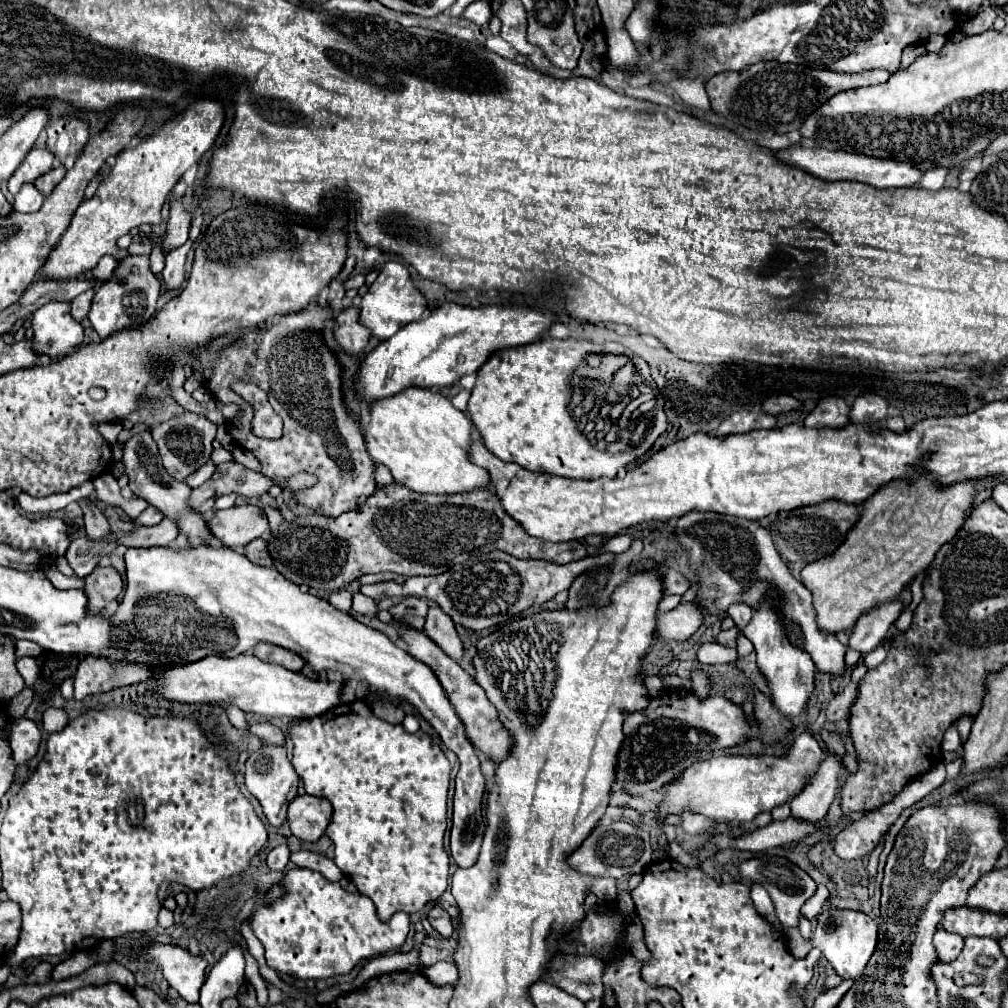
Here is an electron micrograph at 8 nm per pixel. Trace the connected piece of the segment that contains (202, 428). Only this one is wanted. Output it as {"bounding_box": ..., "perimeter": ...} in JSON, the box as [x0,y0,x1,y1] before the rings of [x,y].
{"bounding_box":[153,412,217,482],"perimeter":[[[185,412],[177,418],[171,418],[167,422],[153,426],[153,438],[159,446],[161,462],[163,462],[165,470],[179,482],[209,462],[209,456],[213,452],[211,442],[215,440],[215,434],[217,434],[217,426],[213,422],[209,422],[205,416],[193,414],[193,412]]]}

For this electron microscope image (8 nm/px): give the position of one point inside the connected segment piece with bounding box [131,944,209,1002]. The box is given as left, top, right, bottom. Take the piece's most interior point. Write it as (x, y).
(185, 972)

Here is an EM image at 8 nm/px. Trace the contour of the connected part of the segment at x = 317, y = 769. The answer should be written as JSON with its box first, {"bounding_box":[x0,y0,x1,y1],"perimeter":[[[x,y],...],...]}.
{"bounding_box":[289,702,451,920],"perimeter":[[[347,702],[347,704],[335,706],[333,710],[329,710],[323,716],[303,718],[299,724],[289,728],[289,736],[293,740],[293,760],[291,762],[293,762],[295,772],[301,776],[301,780],[305,784],[305,792],[307,794],[323,794],[333,806],[333,820],[327,828],[327,836],[335,844],[335,864],[357,886],[357,890],[361,894],[365,894],[367,898],[373,900],[379,920],[389,920],[399,910],[407,912],[407,914],[417,912],[427,902],[437,900],[445,892],[447,876],[449,876],[449,856],[445,854],[445,848],[443,848],[443,834],[445,834],[445,826],[447,826],[447,788],[449,788],[449,774],[451,774],[449,760],[445,758],[439,744],[435,744],[423,730],[417,730],[417,734],[409,734],[409,732],[405,732],[405,728],[401,724],[393,726],[393,724],[377,718],[367,702]]]}

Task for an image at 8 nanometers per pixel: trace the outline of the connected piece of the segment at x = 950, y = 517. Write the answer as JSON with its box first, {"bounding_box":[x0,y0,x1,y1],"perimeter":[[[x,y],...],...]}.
{"bounding_box":[801,474,975,634],"perimeter":[[[923,474],[913,478],[911,484],[899,480],[891,486],[883,486],[877,494],[873,494],[873,498],[869,498],[869,502],[861,506],[863,514],[851,534],[847,534],[843,546],[837,548],[835,554],[811,562],[801,570],[801,580],[813,594],[813,606],[817,610],[819,628],[825,630],[825,634],[837,634],[841,630],[851,628],[863,612],[869,612],[871,608],[897,598],[903,586],[921,570],[925,570],[933,562],[937,550],[957,534],[957,530],[965,522],[965,510],[971,508],[975,494],[975,482],[971,480],[947,488],[937,488]]]}

